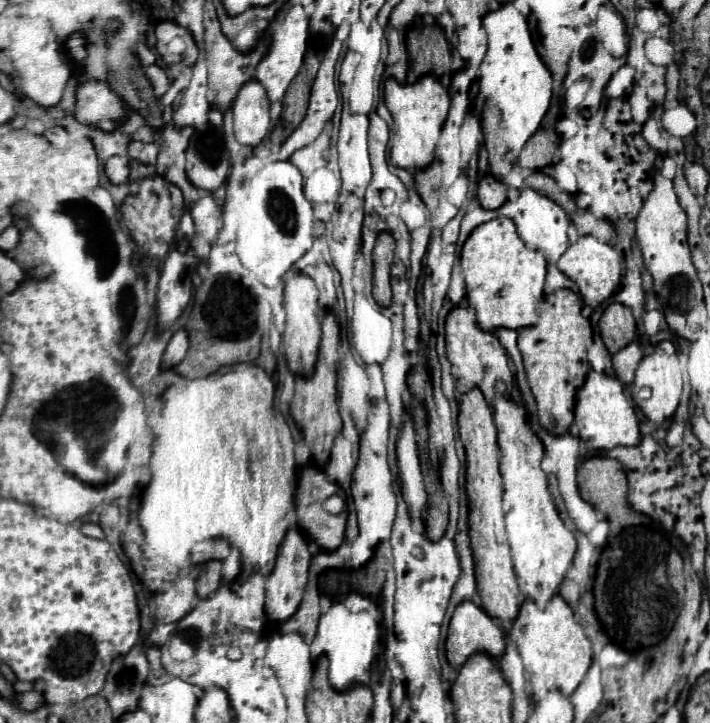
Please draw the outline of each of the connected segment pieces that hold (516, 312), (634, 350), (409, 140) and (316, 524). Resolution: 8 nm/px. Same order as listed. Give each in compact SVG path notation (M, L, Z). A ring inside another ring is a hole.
M496 217L478 225L462 247L460 267L466 279L466 303L474 307L478 325L484 331L498 327L522 329L536 323L536 307L546 279L546 257L522 243L512 219Z
M630 343L630 345L624 347L622 351L618 351L618 353L612 357L612 365L614 365L616 377L618 377L622 383L632 383L640 359L642 359L642 349L640 349L636 343Z
M424 75L412 85L398 83L396 79L384 81L384 103L394 117L392 137L390 137L390 163L396 167L404 167L408 171L422 169L436 159L436 145L440 137L440 129L448 115L450 95L442 81L434 75ZM394 105L404 107L394 107Z
M308 467L300 479L298 479L298 489L296 489L296 509L298 509L298 529L300 533L316 543L322 551L336 551L342 541L344 541L344 529L346 529L346 519L344 515L330 515L328 511L322 509L322 503L330 497L330 495L338 495L340 493L340 487L332 481L328 481L326 473L320 471L320 469L314 469L314 467Z

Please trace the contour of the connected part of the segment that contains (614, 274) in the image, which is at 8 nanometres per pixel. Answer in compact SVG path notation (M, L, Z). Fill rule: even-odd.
M586 235L586 237L580 237L574 245L570 245L564 251L564 255L558 261L558 269L578 285L578 291L580 291L586 305L598 307L600 303L604 303L614 293L614 289L620 283L622 257L610 245L600 243L598 239Z

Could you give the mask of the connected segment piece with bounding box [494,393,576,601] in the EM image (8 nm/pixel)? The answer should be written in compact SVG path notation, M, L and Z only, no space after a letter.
M505 393L504 399L498 399L494 403L494 423L498 429L498 449L500 449L500 469L506 477L506 483L510 490L508 492L508 512L506 513L506 535L508 543L512 547L512 561L514 561L514 575L518 589L524 597L530 597L532 601L548 601L552 595L556 595L558 585L566 577L566 569L572 563L572 557L576 553L576 539L566 529L562 519L558 517L556 505L550 491L548 491L548 477L541 469L544 447L538 435L532 431L527 418L524 405L516 403L514 399Z

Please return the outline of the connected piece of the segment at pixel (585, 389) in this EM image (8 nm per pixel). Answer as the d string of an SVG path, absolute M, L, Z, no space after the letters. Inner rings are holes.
M588 371L584 385L576 393L574 405L574 423L580 429L580 439L584 441L588 451L608 451L618 445L636 445L640 443L638 417L634 407L624 397L624 389L616 377L608 377L606 373Z

